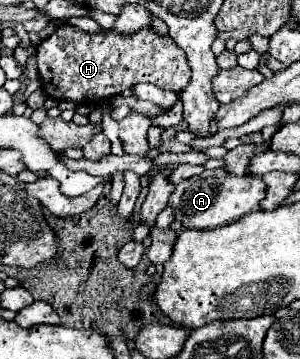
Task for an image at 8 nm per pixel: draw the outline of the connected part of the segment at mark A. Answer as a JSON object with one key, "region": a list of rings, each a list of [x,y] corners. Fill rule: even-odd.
{"region":[[[216,168],[216,170],[204,170],[200,176],[192,176],[176,184],[168,204],[174,208],[174,216],[176,220],[182,222],[184,228],[204,230],[204,228],[226,226],[240,220],[244,214],[258,208],[264,196],[266,196],[266,188],[258,176],[252,174],[236,176],[226,172],[224,168]]]}

